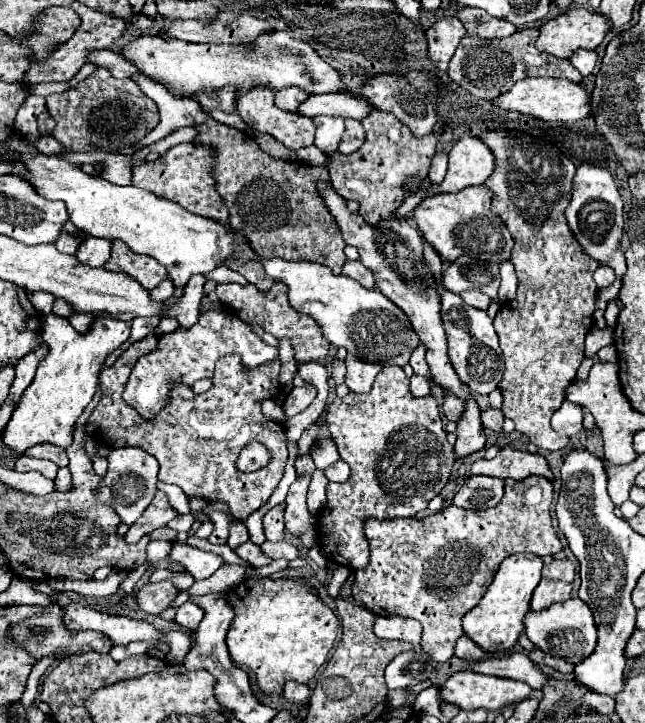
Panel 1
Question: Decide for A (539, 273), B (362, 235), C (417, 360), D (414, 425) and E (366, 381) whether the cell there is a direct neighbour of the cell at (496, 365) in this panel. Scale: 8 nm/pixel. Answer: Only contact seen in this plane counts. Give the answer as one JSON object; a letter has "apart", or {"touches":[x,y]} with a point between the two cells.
{"A":{"touches":[501,351]},"B":{"touches":[447,347]},"C":"apart","D":"apart","E":"apart"}

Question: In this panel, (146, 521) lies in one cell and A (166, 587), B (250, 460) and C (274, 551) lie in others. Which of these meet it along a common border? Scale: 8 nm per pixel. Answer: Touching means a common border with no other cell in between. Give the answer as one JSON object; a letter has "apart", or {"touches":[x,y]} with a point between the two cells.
{"A":"apart","B":"apart","C":"apart"}

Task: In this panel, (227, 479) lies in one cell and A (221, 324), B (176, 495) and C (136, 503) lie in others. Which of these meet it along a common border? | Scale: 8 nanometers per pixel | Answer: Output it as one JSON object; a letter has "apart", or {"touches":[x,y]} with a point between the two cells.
{"A":{"touches":[128,379]},"B":{"touches":[175,485]},"C":{"touches":[147,453]}}

